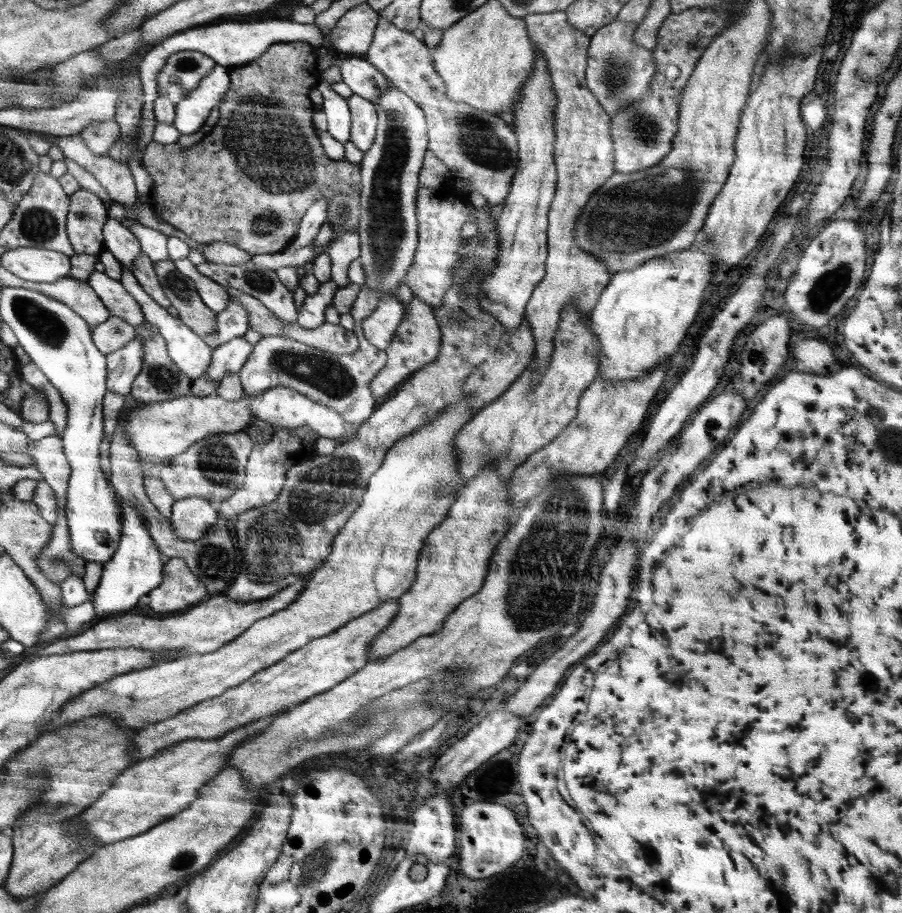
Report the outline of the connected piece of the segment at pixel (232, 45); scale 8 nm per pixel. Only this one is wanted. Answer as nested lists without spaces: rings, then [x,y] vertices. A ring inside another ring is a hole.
[[[266,19],[256,22],[215,21],[208,25],[194,26],[186,31],[174,33],[158,45],[148,48],[145,52],[146,56],[138,66],[138,74],[143,90],[143,115],[140,123],[141,128],[138,132],[138,139],[136,139],[137,156],[141,157],[142,160],[142,156],[144,156],[144,152],[146,152],[148,148],[148,144],[154,141],[153,130],[158,123],[153,111],[154,101],[159,96],[157,78],[162,67],[166,64],[167,58],[171,54],[176,54],[176,52],[180,50],[197,50],[213,58],[218,65],[231,69],[234,66],[243,65],[244,63],[249,63],[252,60],[260,58],[267,48],[270,48],[273,44],[284,41],[304,41],[318,50],[324,46],[326,36],[315,23],[300,24],[299,22],[294,22],[292,19]]]

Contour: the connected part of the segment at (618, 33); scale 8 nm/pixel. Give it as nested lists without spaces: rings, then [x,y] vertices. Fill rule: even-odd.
[[[614,20],[599,28],[591,37],[587,50],[585,82],[596,100],[611,116],[625,109],[630,103],[643,98],[655,73],[652,49],[636,46],[632,37],[639,22]]]

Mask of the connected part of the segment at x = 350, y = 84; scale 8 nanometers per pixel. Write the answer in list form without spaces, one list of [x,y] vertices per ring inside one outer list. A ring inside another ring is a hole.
[[[350,55],[340,64],[340,70],[343,81],[331,85],[333,91],[344,99],[356,93],[376,103],[393,86],[380,70],[363,58],[363,55]]]

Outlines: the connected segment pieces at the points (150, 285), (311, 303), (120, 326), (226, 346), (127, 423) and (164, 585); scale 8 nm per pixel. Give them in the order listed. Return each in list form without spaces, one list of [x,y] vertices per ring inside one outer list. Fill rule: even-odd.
[[[142,250],[133,260],[132,272],[134,278],[137,279],[138,285],[142,287],[144,292],[149,294],[151,302],[166,309],[171,305],[170,299],[166,298],[162,286],[160,286],[153,270],[152,260],[150,260]]]
[[[331,279],[322,283],[314,294],[306,295],[302,307],[297,310],[297,323],[305,329],[315,329],[324,324],[324,312],[331,306],[335,292],[338,290],[339,287]]]
[[[110,314],[110,318],[102,324],[95,326],[92,331],[96,348],[105,355],[120,350],[136,335],[137,332],[134,326],[113,314]]]
[[[239,336],[228,340],[213,349],[211,362],[205,372],[210,380],[218,381],[226,373],[237,373],[248,360],[253,349],[253,344]]]
[[[285,386],[265,390],[250,397],[229,401],[217,394],[196,396],[191,393],[182,398],[156,404],[132,403],[131,408],[118,424],[125,428],[127,437],[137,450],[142,469],[155,472],[164,465],[170,465],[172,458],[182,454],[191,444],[214,434],[234,434],[244,431],[252,419],[260,419],[277,429],[300,428],[317,432],[324,438],[339,440],[345,434],[346,423],[332,407],[314,402],[311,398]]]
[[[171,558],[163,565],[163,577],[152,593],[150,608],[160,614],[176,614],[197,605],[208,597],[206,585],[196,578],[183,558]]]

